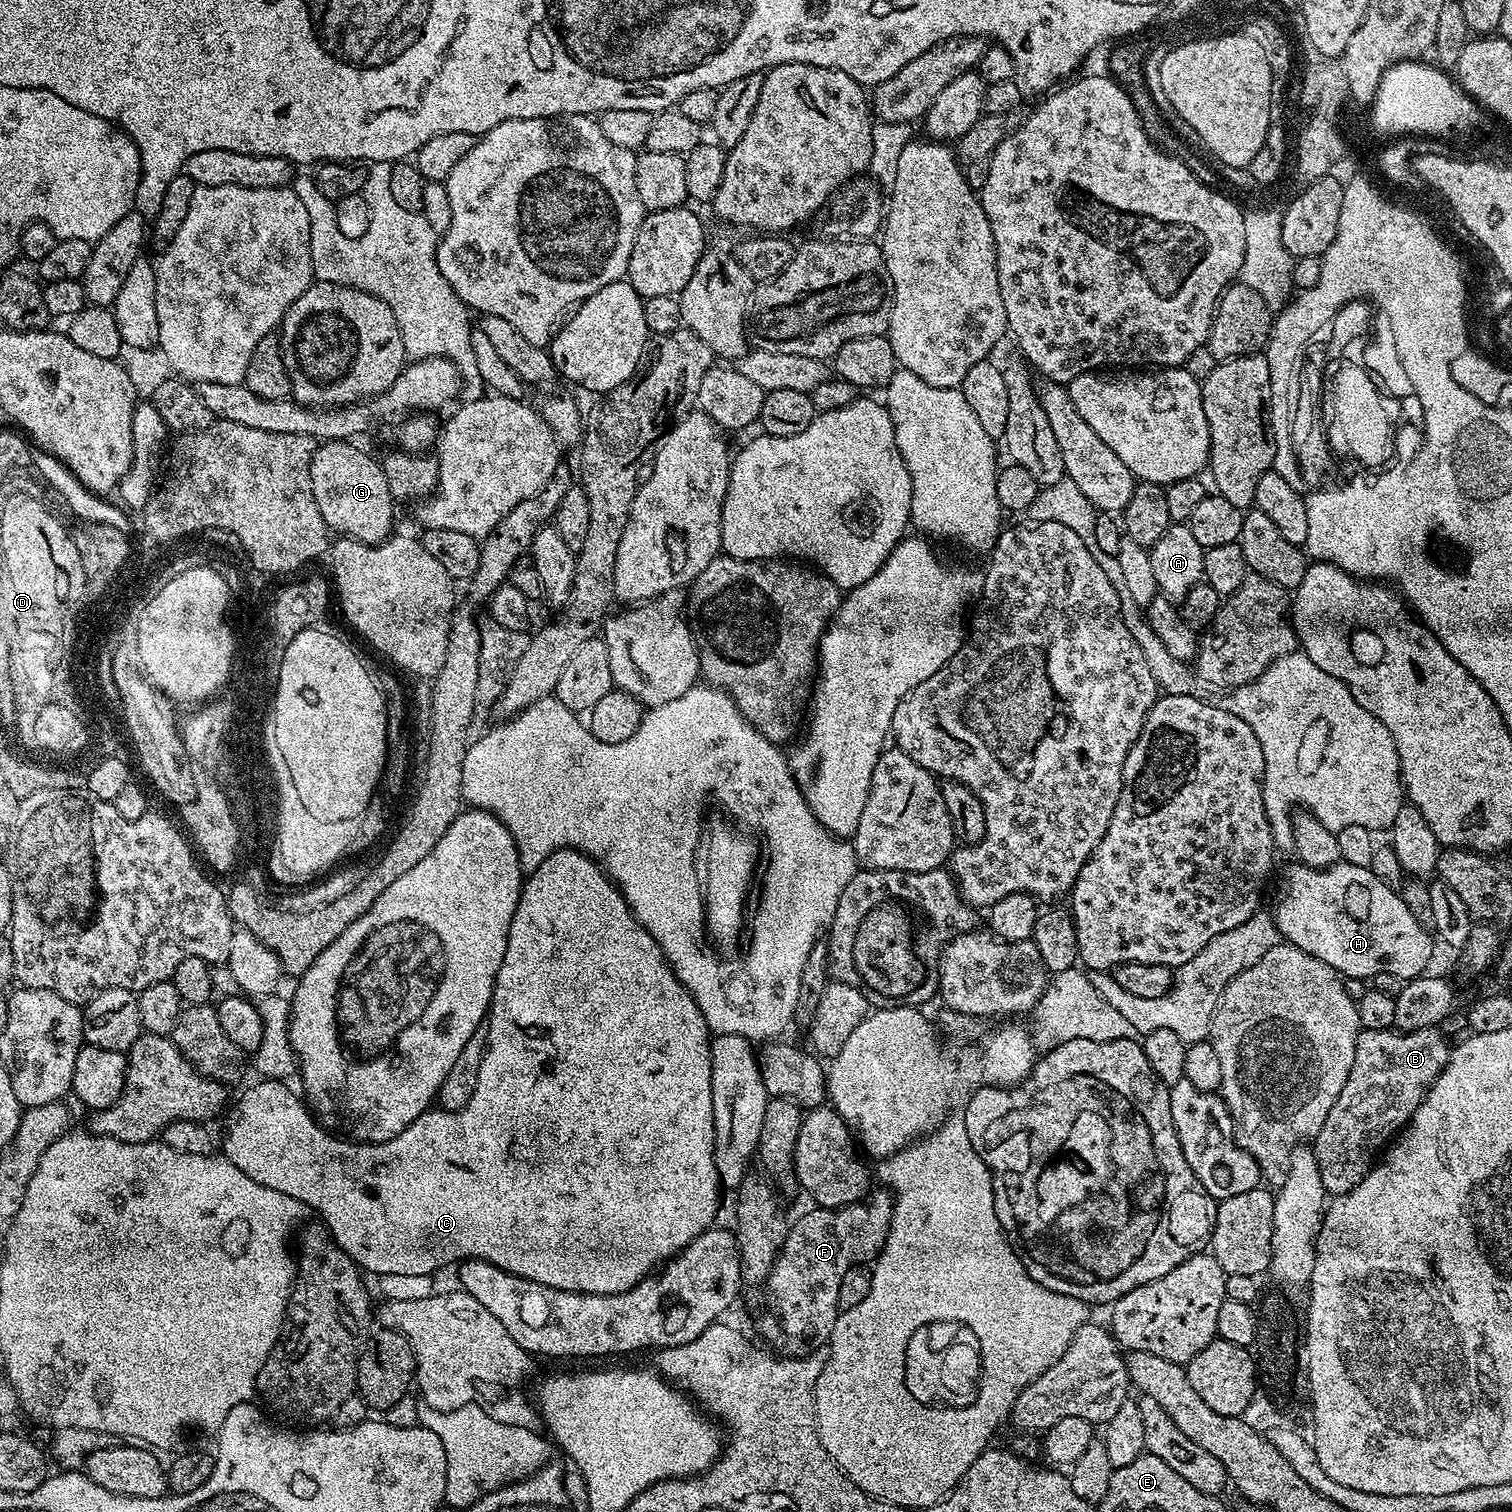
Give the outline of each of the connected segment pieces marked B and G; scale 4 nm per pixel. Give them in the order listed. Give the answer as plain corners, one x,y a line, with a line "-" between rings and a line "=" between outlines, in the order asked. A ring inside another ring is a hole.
1439,1027
1413,1032
1392,1028
1361,1031
1356,1040
1350,1078
1346,1078
1338,1102
1330,1106
1330,1114
1326,1114
1326,1122
1322,1122
1322,1130
1318,1130
1311,1145
1318,1158
1322,1186
1329,1197
1341,1196
1358,1186
1385,1145
1416,1113
1448,1061
1450,1040
1440,1031
=
325,440
317,447
309,464
314,502
318,502
318,510
322,510
322,518
333,533
340,532
336,534
363,544
381,544
393,535
392,519
396,516
397,505
390,494
390,486
386,486
386,474
382,474
380,460
363,452
356,444
359,443
352,440

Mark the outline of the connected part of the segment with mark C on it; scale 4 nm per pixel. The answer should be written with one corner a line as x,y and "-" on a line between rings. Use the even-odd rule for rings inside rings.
560,848
554,854
550,854
533,872
527,873
524,881
524,887
520,889
518,906
514,910
514,918
510,922
508,931
508,949
502,958
502,966
496,975
496,984
492,988
492,1006
486,1013
486,1023
488,1026
488,1049
484,1051
482,1058
482,1070
478,1070
478,1087
474,1090
470,1102
457,1112
446,1112
443,1110
429,1110
422,1113
398,1138
390,1138
381,1144
370,1144
367,1142
357,1142
355,1139
339,1140
336,1136
331,1136
320,1123
317,1117
310,1111
307,1103
299,1095
295,1096
287,1088
283,1079
260,1078
257,1084
252,1084
240,1097
231,1105
227,1113
228,1125
224,1128
224,1149
222,1155
225,1160
229,1160
246,1178
254,1178
258,1186
270,1186
270,1190
282,1190
282,1194
290,1194
290,1198
298,1198
305,1209
320,1212
319,1219
325,1228
331,1232
336,1244
345,1252
349,1258
356,1263
356,1267
365,1273
373,1272
376,1276
428,1276
431,1272
436,1272
439,1268
444,1268
447,1264
455,1265
457,1262
466,1260
488,1260
494,1266
514,1274
518,1278
533,1280
539,1284
545,1284
551,1288
557,1288
563,1292
593,1292
594,1294
618,1294
633,1288
639,1280
646,1276
653,1275
654,1270
659,1269
661,1265
672,1259
677,1252
682,1251
687,1244
698,1234
702,1234
708,1228
713,1227
716,1211
720,1208
720,1188
722,1181
718,1174
716,1165
716,1131
714,1130
714,1102
712,1101
712,1087
710,1078
712,1077
712,1040
706,1024
706,1018
702,1018
702,1010
698,1010
698,1002
678,982
676,972
668,964
668,959
662,954
660,944
650,938
650,934
641,926
637,920
632,917
628,910
628,904
624,901
624,896
619,888
613,884
612,879
604,873
596,861
590,859
585,852
576,852
572,848

